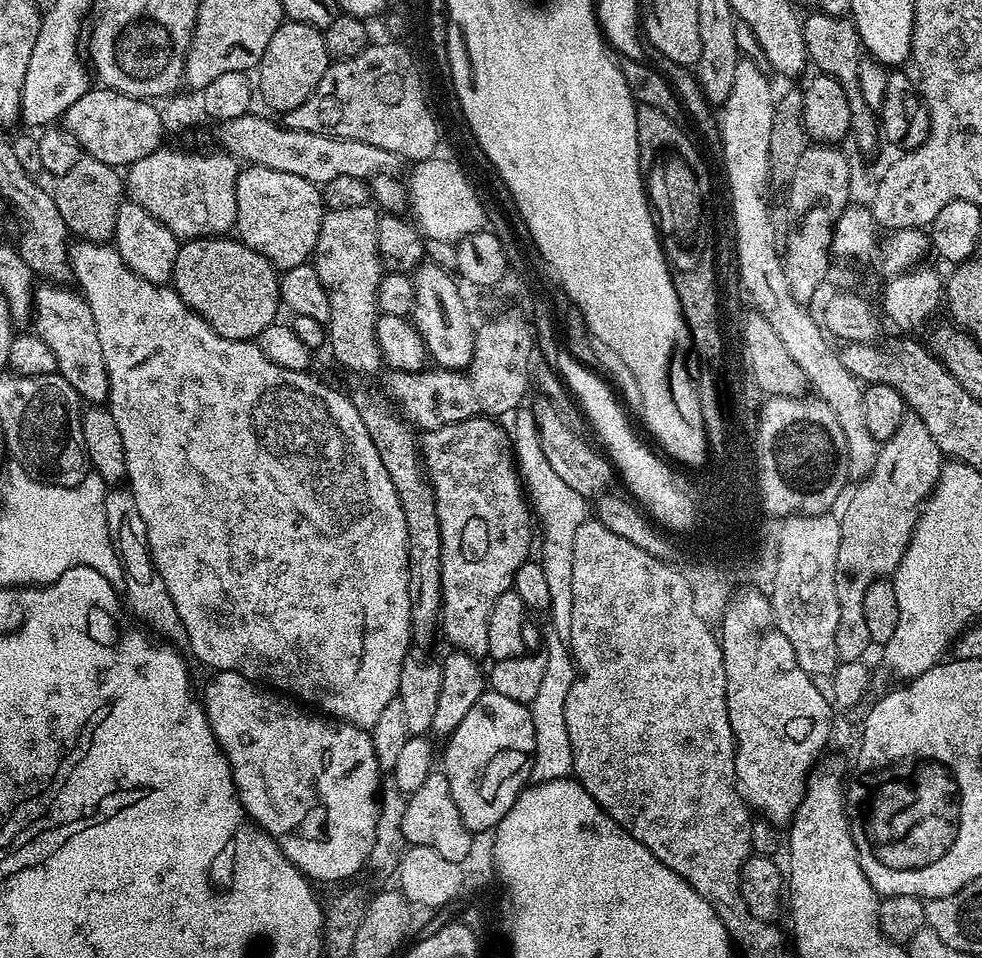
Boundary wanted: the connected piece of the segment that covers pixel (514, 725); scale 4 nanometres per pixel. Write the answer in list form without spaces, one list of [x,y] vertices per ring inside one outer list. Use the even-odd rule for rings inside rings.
[[[485,690],[470,706],[466,718],[458,722],[458,728],[447,737],[444,748],[444,765],[442,771],[450,782],[450,794],[454,798],[454,806],[458,806],[458,814],[462,814],[462,822],[474,834],[491,833],[506,818],[506,810],[514,806],[518,794],[529,783],[532,756],[535,754],[535,734],[529,705],[514,702],[514,698],[506,698],[502,694]]]

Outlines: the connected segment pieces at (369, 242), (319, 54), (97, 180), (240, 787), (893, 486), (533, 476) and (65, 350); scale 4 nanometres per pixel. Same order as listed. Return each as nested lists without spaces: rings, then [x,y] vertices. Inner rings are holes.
[[[371,203],[350,206],[350,210],[325,211],[316,250],[310,257],[318,282],[326,290],[330,302],[326,321],[327,347],[332,347],[333,358],[356,376],[372,376],[382,368],[376,318],[380,312],[379,282],[386,269],[380,262],[378,250],[379,221],[377,209]]]
[[[285,19],[283,24],[274,30],[274,38],[266,46],[258,65],[258,96],[265,100],[277,114],[283,114],[302,106],[306,98],[318,86],[322,74],[326,74],[330,57],[326,50],[324,33],[319,28]]]
[[[84,154],[55,184],[52,190],[55,205],[75,237],[105,243],[115,235],[117,210],[124,200],[124,180],[117,169]]]
[[[216,672],[213,680],[204,688],[202,692],[202,703],[204,713],[210,722],[210,730],[218,742],[218,746],[223,750],[225,758],[232,767],[232,777],[236,793],[240,796],[242,806],[249,816],[276,841],[277,846],[286,854],[286,858],[293,864],[299,872],[304,873],[309,880],[319,882],[319,880],[348,880],[360,867],[369,863],[376,837],[376,827],[378,826],[378,814],[380,813],[379,795],[382,787],[382,773],[378,766],[378,758],[374,754],[374,742],[372,741],[369,729],[359,728],[345,720],[329,718],[324,714],[313,714],[307,707],[301,706],[295,699],[284,694],[277,694],[267,687],[261,686],[255,680],[248,680],[237,672]]]
[[[911,410],[905,411],[902,422],[898,422],[898,430],[889,440],[879,445],[876,461],[867,476],[855,485],[856,489],[843,501],[844,513],[839,513],[840,541],[838,542],[838,562],[834,582],[838,590],[838,630],[834,633],[837,661],[854,662],[867,657],[868,648],[872,644],[870,629],[866,627],[866,614],[862,614],[862,598],[873,581],[887,577],[890,570],[900,565],[902,554],[912,532],[916,529],[916,520],[925,500],[932,494],[932,487],[938,482],[942,467],[942,453],[930,438],[930,430],[926,430],[926,422],[918,418]]]
[[[524,414],[516,420],[516,433],[510,436],[510,443],[514,453],[520,479],[526,487],[526,496],[534,509],[538,528],[544,531],[544,537],[539,537],[538,562],[542,566],[542,574],[546,574],[546,586],[550,589],[550,606],[546,609],[550,626],[562,638],[566,645],[570,642],[570,614],[574,607],[574,534],[578,526],[582,526],[590,518],[589,501],[578,490],[566,486],[562,478],[546,459],[542,450],[542,442],[538,442],[536,426],[531,415]]]
[[[44,282],[35,289],[32,298],[32,316],[34,331],[50,350],[54,350],[56,371],[77,394],[89,405],[100,406],[108,399],[108,375],[106,358],[102,358],[102,346],[98,339],[98,330],[94,326],[94,314],[79,291],[60,282]]]

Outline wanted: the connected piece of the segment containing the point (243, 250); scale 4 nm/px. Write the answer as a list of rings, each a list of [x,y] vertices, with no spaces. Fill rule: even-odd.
[[[227,235],[203,236],[197,240],[183,241],[174,262],[170,284],[176,289],[182,302],[186,302],[186,306],[197,312],[222,338],[255,341],[262,330],[266,330],[266,326],[277,323],[279,316],[276,315],[282,312],[277,268],[238,238],[229,238]]]

